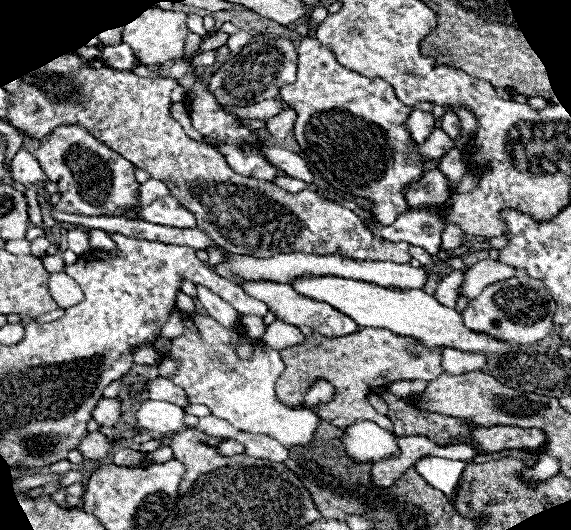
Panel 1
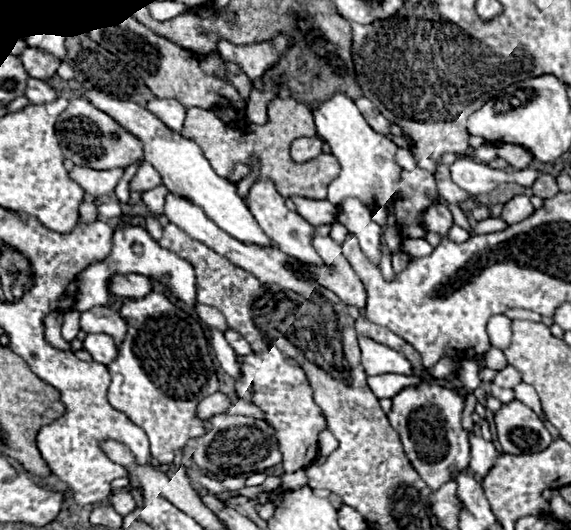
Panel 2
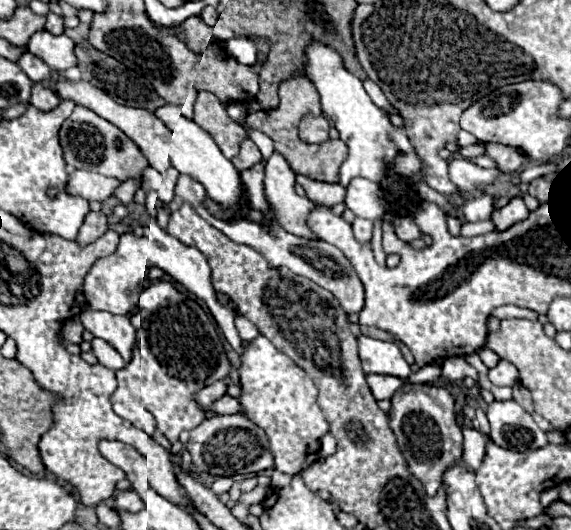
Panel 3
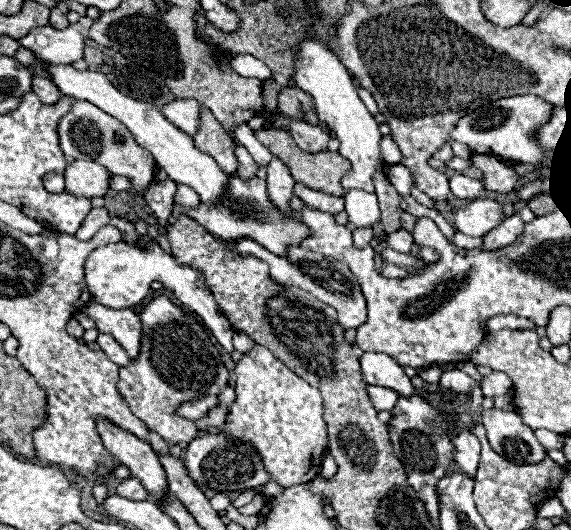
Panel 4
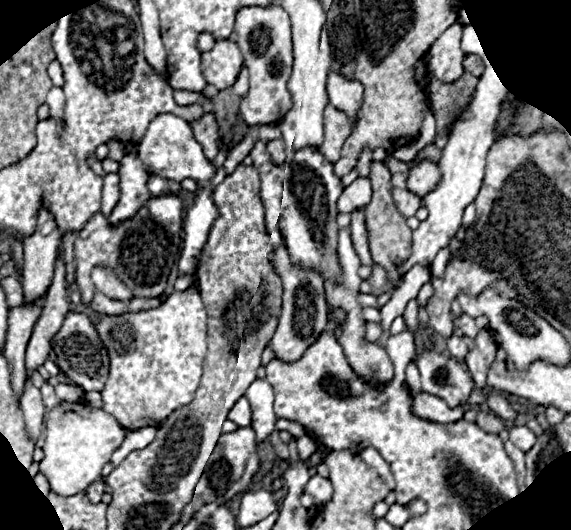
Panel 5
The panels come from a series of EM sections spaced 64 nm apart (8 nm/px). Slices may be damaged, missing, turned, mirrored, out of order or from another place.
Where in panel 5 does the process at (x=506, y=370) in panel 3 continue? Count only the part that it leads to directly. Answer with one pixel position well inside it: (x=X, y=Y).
(x=321, y=489)

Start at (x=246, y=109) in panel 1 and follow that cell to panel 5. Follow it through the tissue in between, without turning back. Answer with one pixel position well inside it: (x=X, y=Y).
(x=101, y=304)

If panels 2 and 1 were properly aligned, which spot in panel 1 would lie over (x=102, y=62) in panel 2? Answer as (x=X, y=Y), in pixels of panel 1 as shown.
(x=537, y=378)

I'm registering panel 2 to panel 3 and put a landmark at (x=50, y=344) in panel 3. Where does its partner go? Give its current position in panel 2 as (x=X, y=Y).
(x=46, y=342)

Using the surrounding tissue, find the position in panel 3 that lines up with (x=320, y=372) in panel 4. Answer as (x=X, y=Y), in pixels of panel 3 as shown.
(x=322, y=362)

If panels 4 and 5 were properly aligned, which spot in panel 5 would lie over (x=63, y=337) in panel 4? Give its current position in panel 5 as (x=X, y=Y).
(x=89, y=142)

